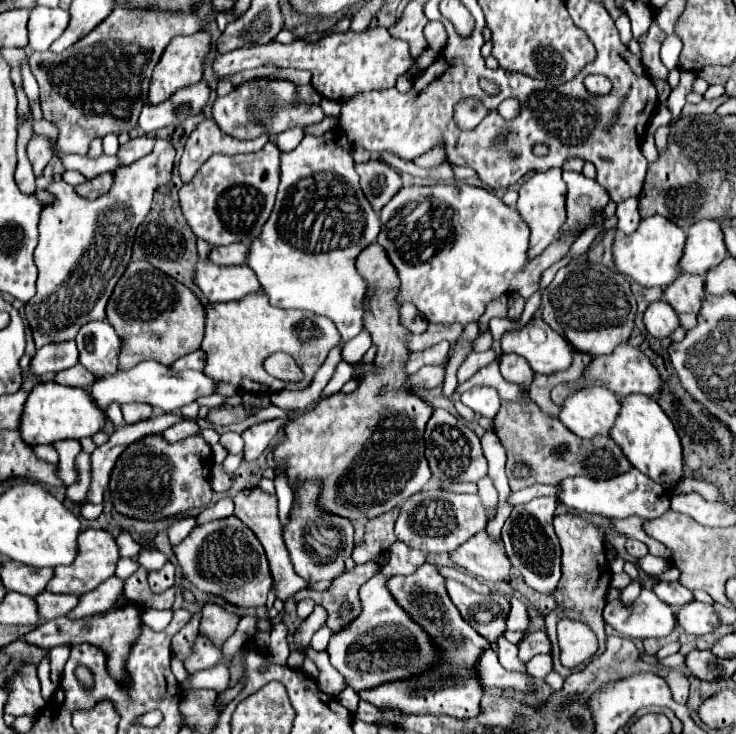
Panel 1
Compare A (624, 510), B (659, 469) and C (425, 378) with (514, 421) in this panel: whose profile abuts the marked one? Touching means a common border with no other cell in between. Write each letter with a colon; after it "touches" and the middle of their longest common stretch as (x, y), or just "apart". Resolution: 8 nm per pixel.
A: touches (594, 478)
B: touches (621, 450)
C: apart

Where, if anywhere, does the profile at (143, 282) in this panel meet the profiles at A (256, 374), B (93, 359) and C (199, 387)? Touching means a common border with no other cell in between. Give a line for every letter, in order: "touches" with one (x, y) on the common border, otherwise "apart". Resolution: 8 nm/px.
A: touches (202, 326)
B: touches (119, 340)
C: touches (144, 360)

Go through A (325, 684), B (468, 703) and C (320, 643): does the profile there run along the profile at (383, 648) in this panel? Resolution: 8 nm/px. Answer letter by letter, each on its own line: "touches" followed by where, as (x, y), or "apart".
A: touches (335, 668)
B: touches (408, 615)
C: touches (329, 640)

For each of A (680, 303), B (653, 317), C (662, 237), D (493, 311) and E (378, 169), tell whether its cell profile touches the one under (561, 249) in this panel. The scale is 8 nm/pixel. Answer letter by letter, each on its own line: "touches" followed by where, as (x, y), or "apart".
A: apart
B: apart
C: apart
D: touches (489, 301)
E: touches (385, 204)

